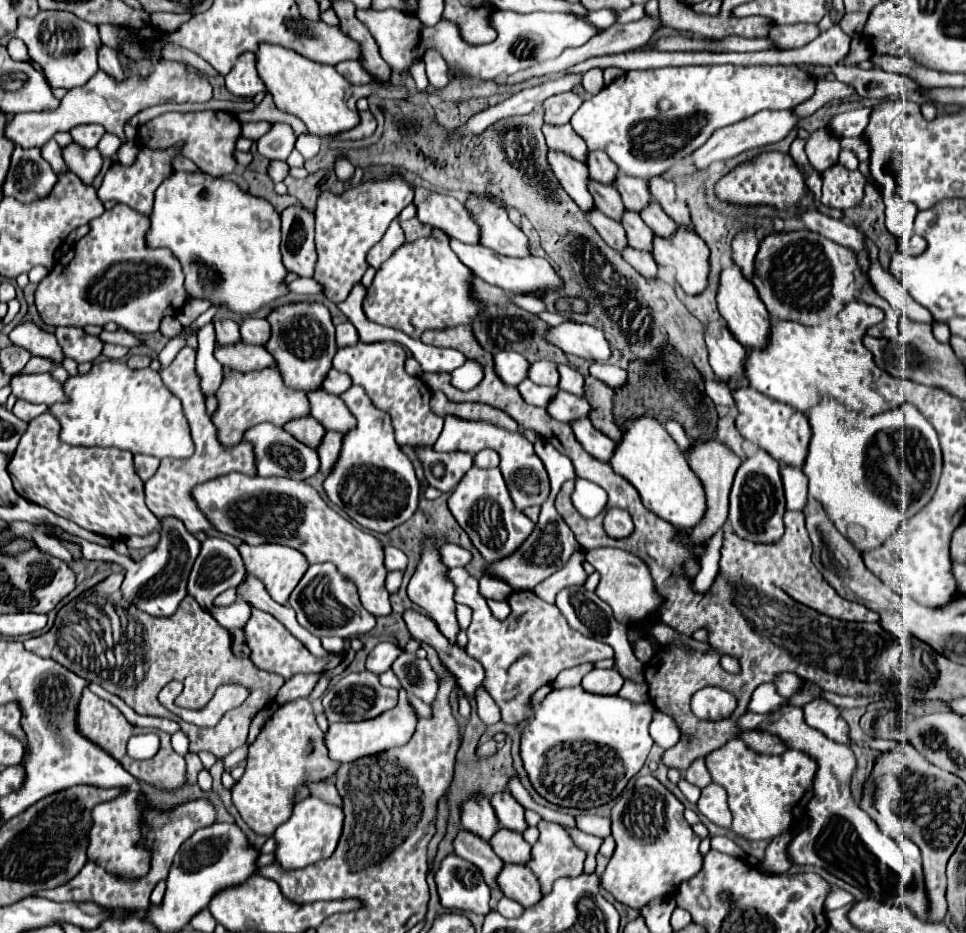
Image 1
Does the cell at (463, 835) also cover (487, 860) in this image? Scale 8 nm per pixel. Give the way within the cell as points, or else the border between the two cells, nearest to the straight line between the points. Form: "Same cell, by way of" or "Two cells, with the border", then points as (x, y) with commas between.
Same cell, by way of (483, 861)

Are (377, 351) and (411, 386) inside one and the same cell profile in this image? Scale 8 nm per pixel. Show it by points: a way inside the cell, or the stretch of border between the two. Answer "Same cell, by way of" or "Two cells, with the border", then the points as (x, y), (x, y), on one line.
Same cell, by way of (395, 372)

